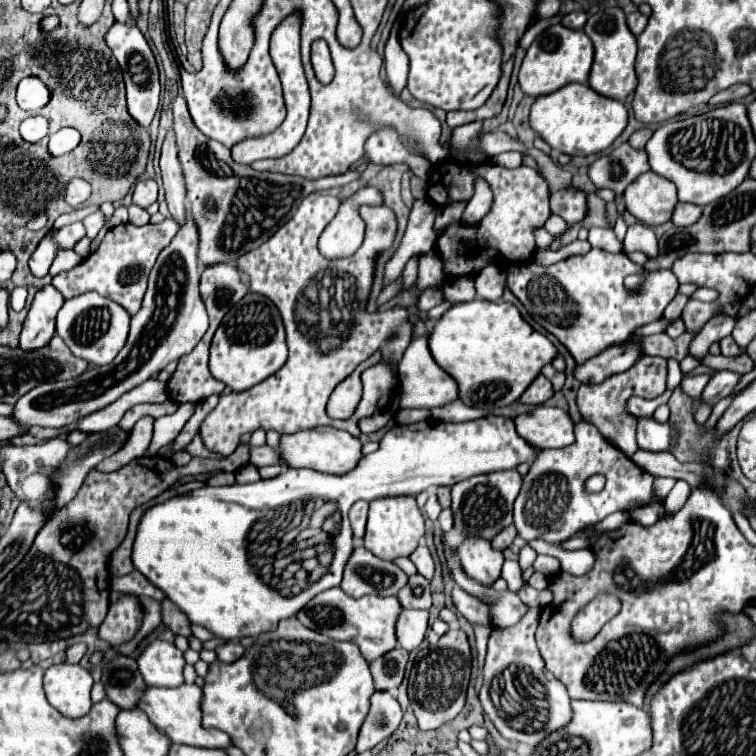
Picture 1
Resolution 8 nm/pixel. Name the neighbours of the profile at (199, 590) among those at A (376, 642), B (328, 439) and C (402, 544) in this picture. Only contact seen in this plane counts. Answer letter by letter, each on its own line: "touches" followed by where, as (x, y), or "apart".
A: touches (314, 596)
B: touches (324, 472)
C: touches (392, 496)

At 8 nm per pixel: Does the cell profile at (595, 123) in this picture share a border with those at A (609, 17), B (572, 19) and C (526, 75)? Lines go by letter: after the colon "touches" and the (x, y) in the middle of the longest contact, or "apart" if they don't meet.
A: touches (603, 94)
B: apart
C: touches (562, 86)

